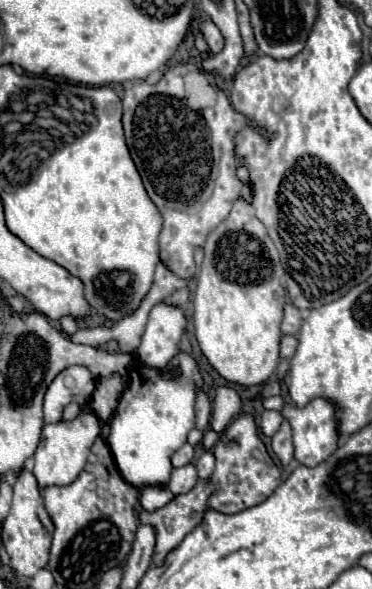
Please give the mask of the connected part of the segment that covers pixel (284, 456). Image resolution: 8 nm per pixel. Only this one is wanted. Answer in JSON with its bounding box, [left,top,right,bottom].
[271,420,293,466]

